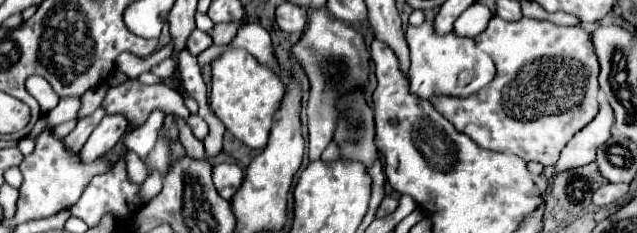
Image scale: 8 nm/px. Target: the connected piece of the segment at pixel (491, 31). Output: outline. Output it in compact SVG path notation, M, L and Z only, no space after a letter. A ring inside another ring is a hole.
M492 16L486 30L474 36L478 46L490 54L496 64L496 76L490 86L478 90L470 98L430 98L432 106L462 134L468 134L484 150L512 152L524 162L540 162L554 166L562 148L598 114L598 58L590 36L580 26L556 26L548 20L520 18L506 22Z

